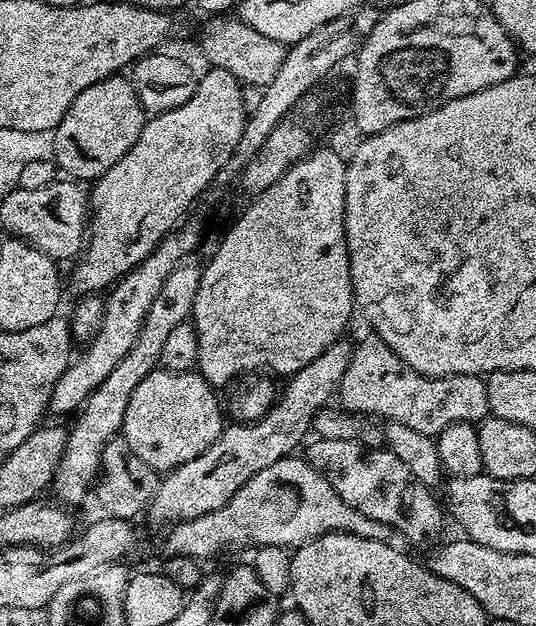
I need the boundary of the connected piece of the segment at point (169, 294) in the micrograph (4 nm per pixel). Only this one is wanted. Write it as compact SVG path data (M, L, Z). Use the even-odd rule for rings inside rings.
M186 261L175 268L167 281L163 281L163 289L159 289L155 301L151 301L151 309L147 309L147 317L143 321L143 329L139 329L139 337L135 337L135 345L127 349L123 361L119 361L119 365L107 373L107 377L86 397L84 405L76 412L73 427L68 428L68 447L62 454L51 484L51 491L57 494L54 495L56 502L73 508L79 506L88 495L90 498L101 469L104 447L120 432L123 417L127 413L127 401L131 399L135 385L139 385L139 381L143 381L143 377L152 371L158 370L167 337L171 337L171 333L175 333L175 329L179 329L179 325L192 316L201 272L200 266Z

